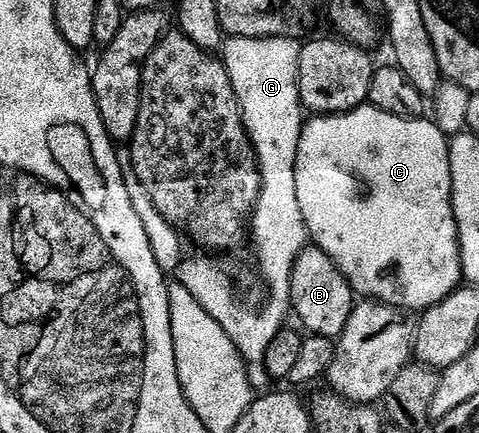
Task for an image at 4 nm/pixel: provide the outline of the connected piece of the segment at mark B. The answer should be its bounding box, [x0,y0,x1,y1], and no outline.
[289,247,355,338]

